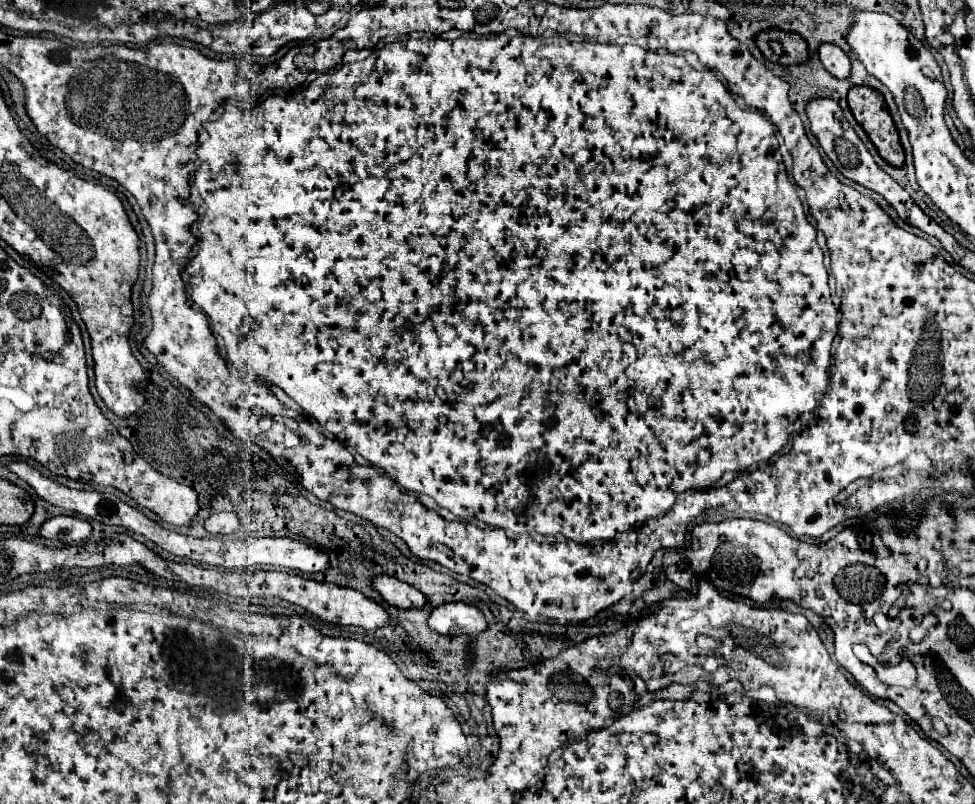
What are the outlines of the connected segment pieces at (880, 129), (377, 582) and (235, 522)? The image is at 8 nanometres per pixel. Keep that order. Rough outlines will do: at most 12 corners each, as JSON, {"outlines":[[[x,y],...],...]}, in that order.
{"outlines":[[[851,87],[847,99],[879,155],[903,167],[905,153],[883,95]],[[377,575],[373,589],[393,607],[423,609],[419,589],[389,575]],[[215,513],[205,521],[213,535],[237,533],[235,513]]]}

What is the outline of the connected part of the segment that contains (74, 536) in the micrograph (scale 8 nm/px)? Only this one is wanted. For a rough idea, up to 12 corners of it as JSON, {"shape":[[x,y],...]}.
{"shape":[[51,517],[39,535],[75,543],[87,539],[91,523],[81,517]]}

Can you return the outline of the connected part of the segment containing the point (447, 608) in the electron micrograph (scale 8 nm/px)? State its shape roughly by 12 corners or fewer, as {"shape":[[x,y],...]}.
{"shape":[[465,603],[435,607],[427,625],[441,635],[479,635],[489,623]]}

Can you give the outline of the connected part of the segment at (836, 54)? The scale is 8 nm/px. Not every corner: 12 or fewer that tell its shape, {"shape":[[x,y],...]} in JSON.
{"shape":[[837,45],[819,47],[823,67],[837,79],[849,79],[851,59]]}

